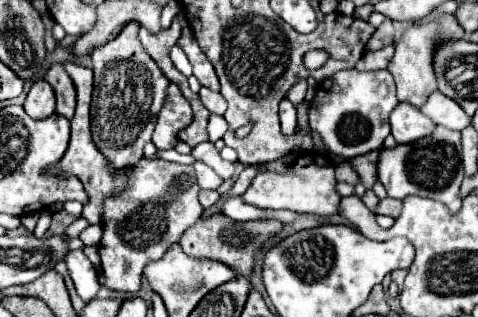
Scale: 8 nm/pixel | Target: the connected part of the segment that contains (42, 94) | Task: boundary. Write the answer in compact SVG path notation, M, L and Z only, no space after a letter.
M44 79L34 81L28 91L28 97L24 101L26 113L32 119L46 119L54 113L54 105L56 105L56 99L54 99L52 87Z

